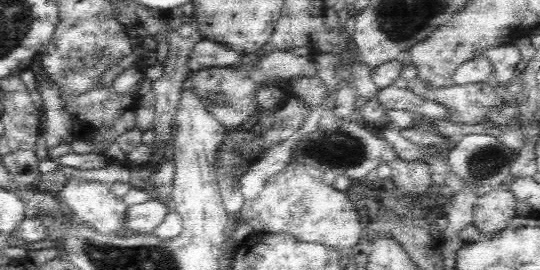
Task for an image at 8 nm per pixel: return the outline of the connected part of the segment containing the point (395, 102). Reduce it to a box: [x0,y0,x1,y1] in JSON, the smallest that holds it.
[375,86,449,120]

